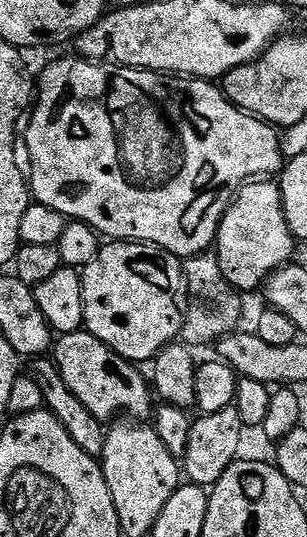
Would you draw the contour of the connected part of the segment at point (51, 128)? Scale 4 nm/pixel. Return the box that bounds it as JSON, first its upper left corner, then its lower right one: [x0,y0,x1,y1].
[26,55,284,259]

